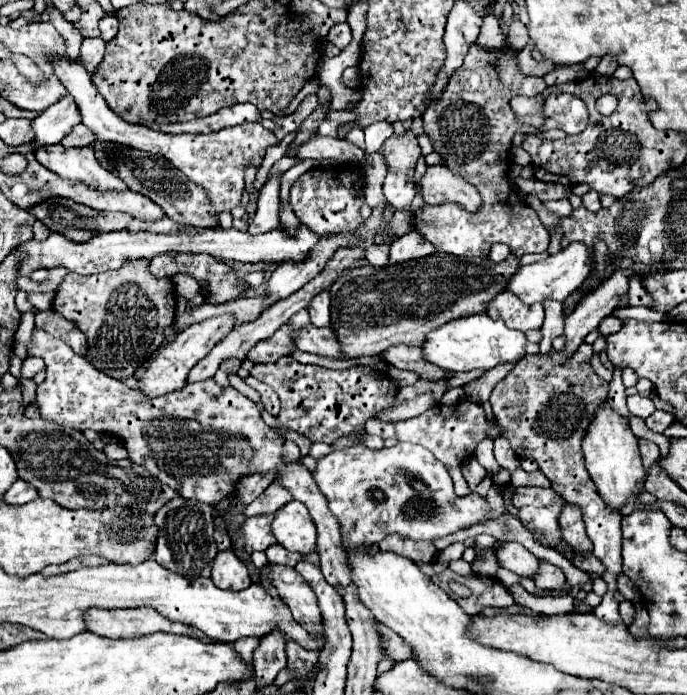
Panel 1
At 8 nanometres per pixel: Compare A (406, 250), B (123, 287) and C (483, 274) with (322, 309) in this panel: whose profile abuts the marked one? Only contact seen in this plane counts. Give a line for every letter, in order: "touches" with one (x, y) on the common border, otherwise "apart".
A: apart
B: apart
C: touches (329, 308)

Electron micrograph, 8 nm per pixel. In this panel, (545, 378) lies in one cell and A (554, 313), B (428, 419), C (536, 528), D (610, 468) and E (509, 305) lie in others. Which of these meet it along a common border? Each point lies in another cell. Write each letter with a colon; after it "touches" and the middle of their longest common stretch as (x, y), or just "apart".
A: touches (545, 353)
B: touches (499, 426)
C: touches (558, 494)
D: touches (586, 466)
E: apart

